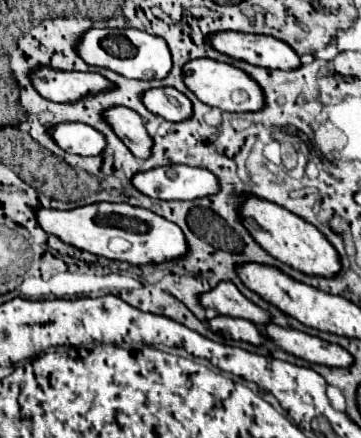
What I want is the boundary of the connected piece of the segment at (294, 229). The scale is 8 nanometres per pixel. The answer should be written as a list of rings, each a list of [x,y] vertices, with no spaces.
[[[245,195],[245,203],[241,207],[241,219],[255,241],[271,253],[275,259],[291,265],[293,269],[311,275],[311,277],[335,277],[341,271],[341,257],[337,249],[327,241],[327,237],[305,219],[293,215],[291,211],[283,209],[281,205],[269,203],[265,199],[257,199]]]

